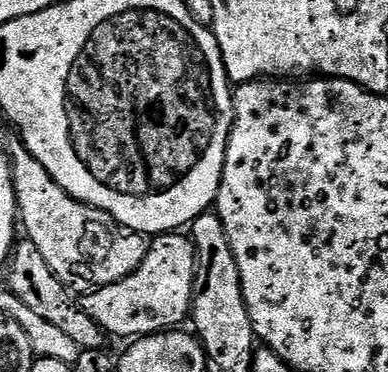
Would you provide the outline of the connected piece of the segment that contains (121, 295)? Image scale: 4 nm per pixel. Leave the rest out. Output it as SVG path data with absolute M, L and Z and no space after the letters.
M163 232L148 244L146 257L133 274L82 296L82 308L110 336L136 339L180 326L190 316L195 291L194 240L182 232Z

